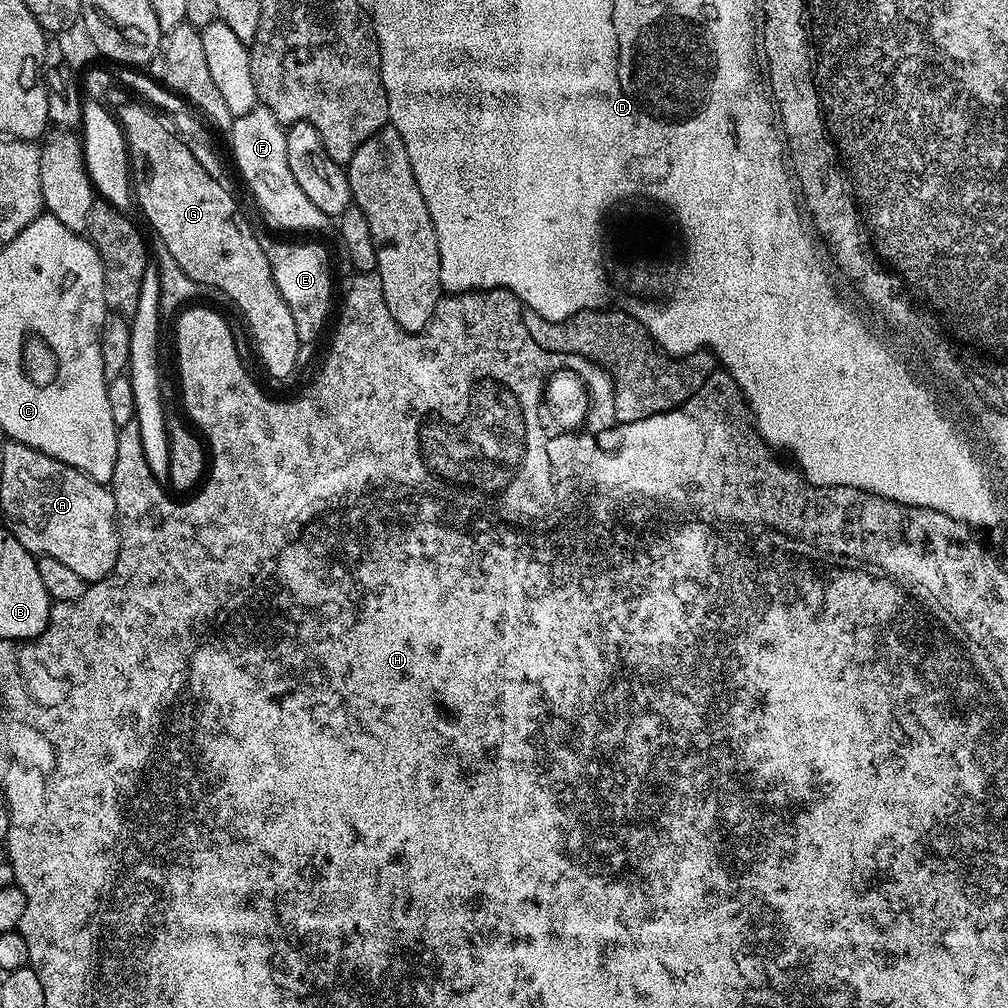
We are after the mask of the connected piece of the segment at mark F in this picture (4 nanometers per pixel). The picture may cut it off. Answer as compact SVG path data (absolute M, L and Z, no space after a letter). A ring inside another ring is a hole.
M257 106L250 110L250 114L242 114L235 117L230 129L232 135L232 156L236 159L236 168L240 171L240 176L244 179L246 187L252 191L252 196L256 199L258 207L264 211L264 216L276 228L281 228L284 232L316 232L319 228L324 228L330 224L330 217L322 214L310 198L306 198L302 186L298 186L297 179L294 178L293 171L290 170L290 162L286 160L286 128L274 118L270 109Z

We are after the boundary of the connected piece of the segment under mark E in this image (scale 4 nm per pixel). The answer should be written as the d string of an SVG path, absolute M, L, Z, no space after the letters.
M263 230L257 231L259 245L271 264L271 274L283 300L290 307L301 345L317 340L332 308L332 278L327 250L314 242L276 240Z

